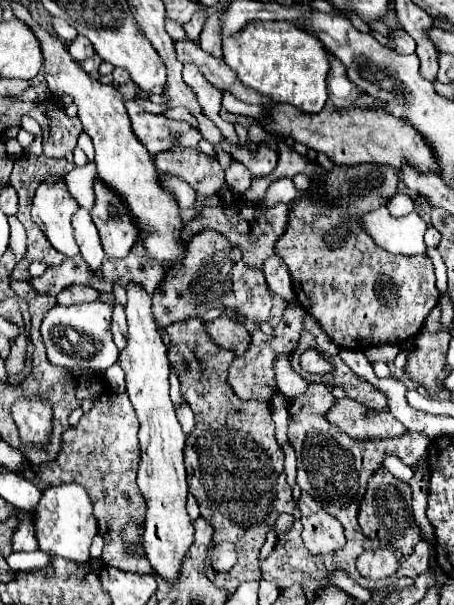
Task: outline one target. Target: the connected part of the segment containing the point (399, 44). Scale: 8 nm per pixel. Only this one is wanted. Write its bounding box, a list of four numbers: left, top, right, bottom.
[393,30,415,54]

